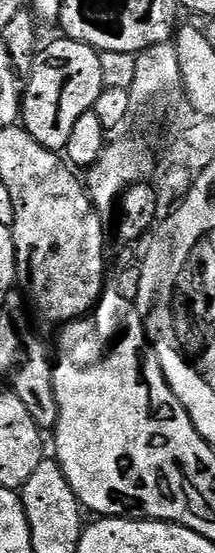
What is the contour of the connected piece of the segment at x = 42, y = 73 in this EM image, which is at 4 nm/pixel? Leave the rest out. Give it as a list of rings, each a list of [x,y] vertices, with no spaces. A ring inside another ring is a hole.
[[[59,37],[36,54],[27,90],[22,100],[22,124],[50,151],[66,150],[76,121],[94,108],[105,87],[100,52],[87,43]]]

